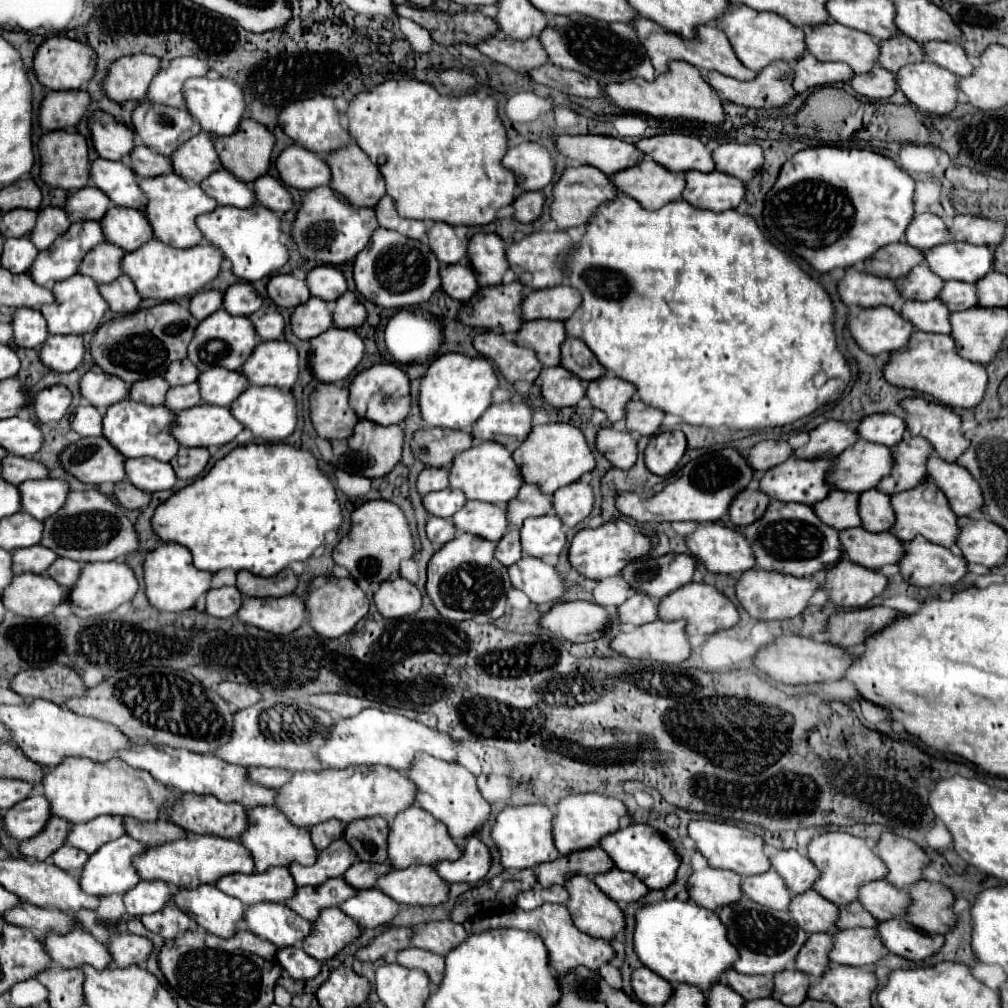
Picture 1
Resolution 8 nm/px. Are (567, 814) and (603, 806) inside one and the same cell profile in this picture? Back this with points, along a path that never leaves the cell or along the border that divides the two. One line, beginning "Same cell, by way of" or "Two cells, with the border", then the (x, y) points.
Same cell, by way of (563, 812)

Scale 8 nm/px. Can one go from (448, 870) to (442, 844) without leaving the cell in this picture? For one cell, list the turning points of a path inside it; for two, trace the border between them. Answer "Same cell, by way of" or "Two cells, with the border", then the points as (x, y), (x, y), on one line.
Two cells, with the border (432, 866), (434, 863), (437, 863), (441, 860), (458, 859), (459, 854), (461, 854), (461, 847), (459, 846), (459, 844)

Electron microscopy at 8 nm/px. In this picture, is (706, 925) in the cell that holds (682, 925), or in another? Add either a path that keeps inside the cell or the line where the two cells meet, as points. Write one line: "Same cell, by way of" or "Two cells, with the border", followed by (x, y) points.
Same cell, by way of (694, 925)

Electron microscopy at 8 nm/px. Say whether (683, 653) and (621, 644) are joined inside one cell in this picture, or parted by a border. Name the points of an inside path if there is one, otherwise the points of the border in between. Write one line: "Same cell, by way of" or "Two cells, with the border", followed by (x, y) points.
Same cell, by way of (652, 642)

